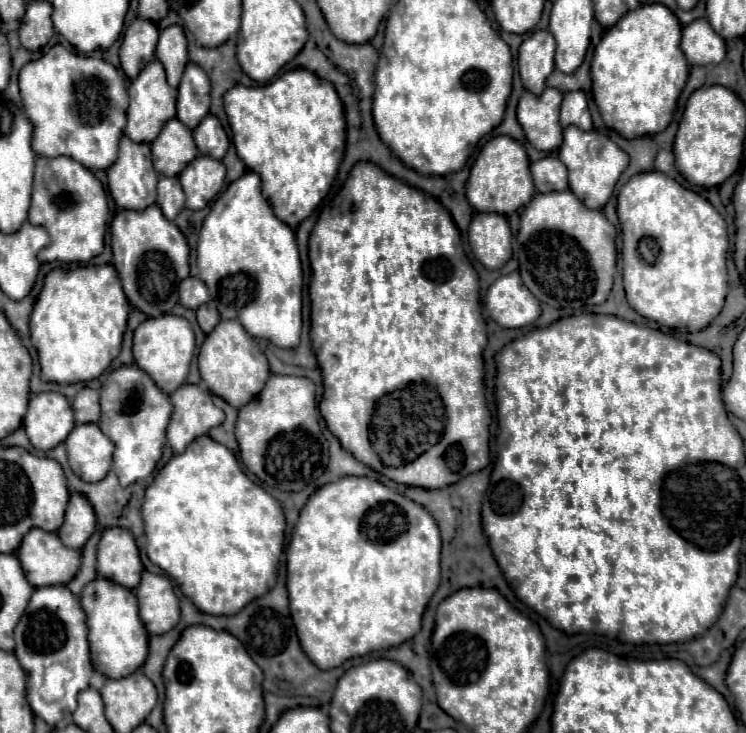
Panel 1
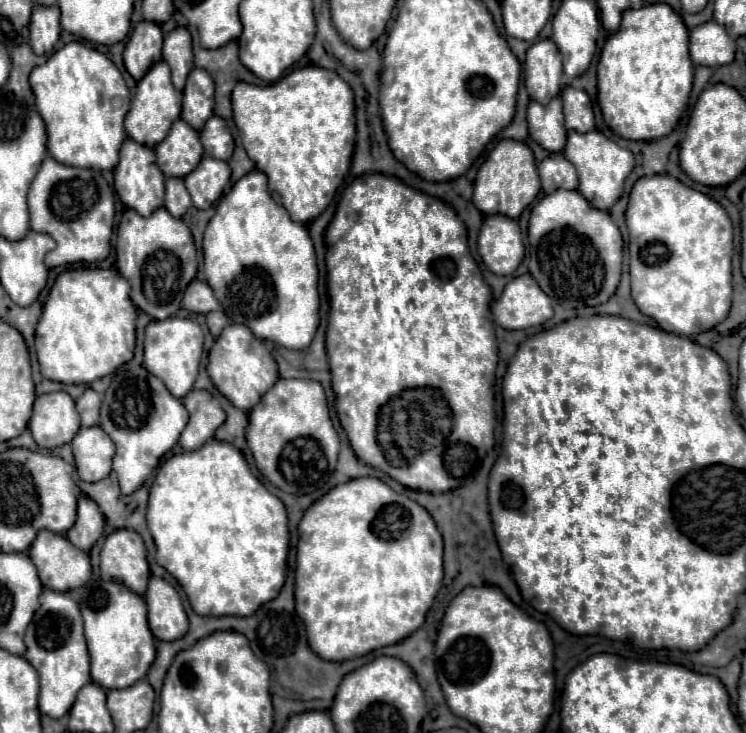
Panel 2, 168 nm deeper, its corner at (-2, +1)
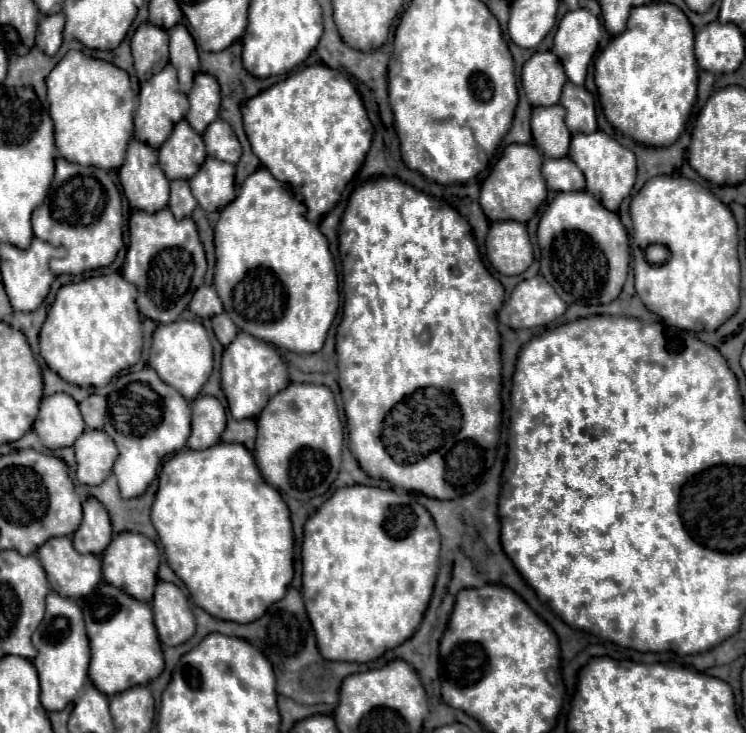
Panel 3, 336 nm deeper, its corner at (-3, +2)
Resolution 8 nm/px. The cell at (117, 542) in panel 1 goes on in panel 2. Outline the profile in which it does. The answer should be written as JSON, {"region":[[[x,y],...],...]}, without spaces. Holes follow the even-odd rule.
{"region":[[[115,530],[101,548],[101,578],[121,582],[135,594],[145,594],[151,574],[147,574],[147,550],[135,530]]]}

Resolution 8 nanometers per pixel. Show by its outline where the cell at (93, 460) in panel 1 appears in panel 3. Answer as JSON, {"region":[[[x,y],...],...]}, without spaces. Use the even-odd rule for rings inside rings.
{"region":[[[86,429],[76,439],[74,451],[76,451],[76,463],[78,463],[76,477],[84,485],[100,485],[108,477],[108,473],[112,471],[112,465],[114,465],[114,461],[118,457],[118,449],[116,449],[112,437],[106,435],[104,431],[100,431],[100,429]]]}

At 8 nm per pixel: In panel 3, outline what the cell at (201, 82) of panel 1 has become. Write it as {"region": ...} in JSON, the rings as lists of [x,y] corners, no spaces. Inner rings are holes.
{"region":[[[196,73],[192,91],[188,93],[188,101],[190,101],[190,109],[186,121],[198,133],[204,133],[206,125],[218,119],[218,107],[220,107],[218,81],[208,73]]]}

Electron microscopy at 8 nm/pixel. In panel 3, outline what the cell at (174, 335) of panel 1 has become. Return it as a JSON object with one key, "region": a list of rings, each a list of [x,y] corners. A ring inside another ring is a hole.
{"region":[[[178,319],[170,325],[158,325],[152,337],[152,349],[148,365],[158,373],[158,377],[174,387],[186,401],[192,401],[202,385],[208,381],[212,373],[212,345],[208,333],[200,321]]]}

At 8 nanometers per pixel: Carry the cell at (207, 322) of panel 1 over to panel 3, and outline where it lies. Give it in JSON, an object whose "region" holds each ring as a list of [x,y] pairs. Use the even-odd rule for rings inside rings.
{"region":[[[218,313],[212,317],[212,329],[216,339],[226,347],[238,333],[238,327],[234,325],[234,321],[230,321],[228,313]]]}

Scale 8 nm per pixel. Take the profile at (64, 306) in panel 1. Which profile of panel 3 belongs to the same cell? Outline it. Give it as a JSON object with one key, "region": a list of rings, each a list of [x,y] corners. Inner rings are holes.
{"region":[[[120,273],[62,285],[40,329],[40,355],[48,369],[80,387],[104,387],[118,371],[138,363],[142,353],[142,319],[134,297],[134,285]]]}

